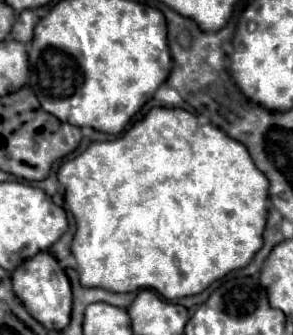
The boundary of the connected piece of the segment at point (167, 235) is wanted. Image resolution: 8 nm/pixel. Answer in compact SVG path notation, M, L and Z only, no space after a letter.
M165 107L149 109L147 115L137 123L133 123L131 129L121 137L103 141L103 143L95 141L75 159L61 163L57 177L59 177L59 183L65 187L65 203L77 223L77 231L71 243L71 253L77 259L77 265L79 265L77 271L83 287L101 287L113 293L131 293L139 289L151 289L163 295L165 299L173 301L173 299L197 295L217 279L225 277L227 273L235 269L243 269L263 245L263 229L267 219L267 187L269 187L267 177L253 165L253 159L243 143L231 139L211 123L201 123L197 115L189 111L185 113L185 109L165 109Z

